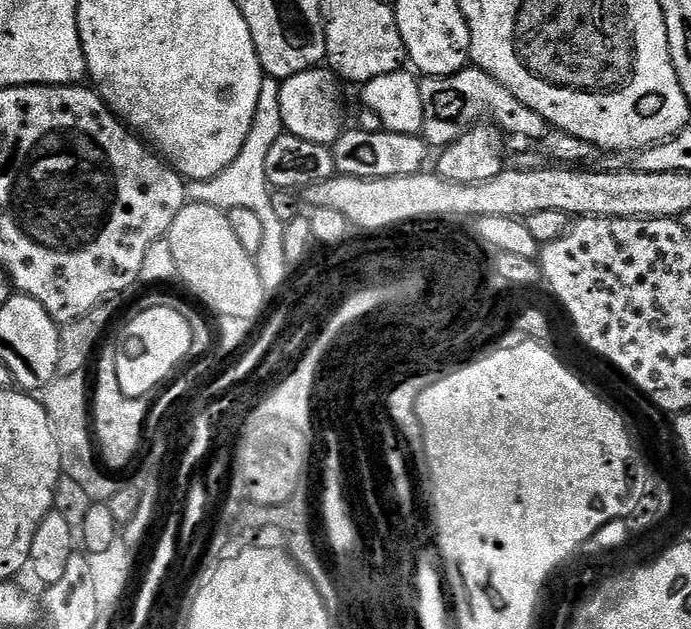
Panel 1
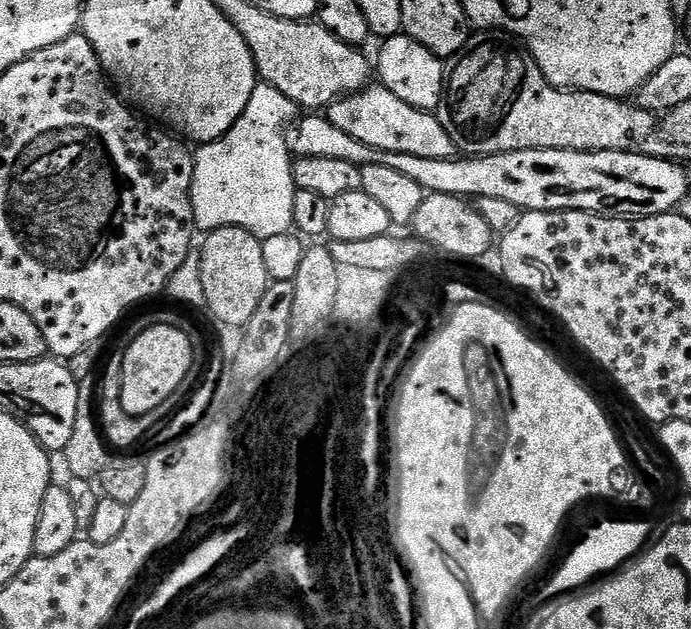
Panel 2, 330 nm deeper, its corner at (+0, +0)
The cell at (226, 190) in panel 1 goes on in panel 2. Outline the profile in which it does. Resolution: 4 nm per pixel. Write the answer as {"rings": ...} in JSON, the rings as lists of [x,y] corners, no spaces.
{"rings":[[[263,82],[257,83],[242,118],[230,126],[222,138],[199,145],[194,152],[194,178],[192,179],[192,213],[194,225],[207,234],[219,228],[241,228],[258,239],[291,233],[294,228],[294,198],[297,191],[292,173],[294,153],[290,147],[289,132],[298,119],[298,106],[282,90]]]}

